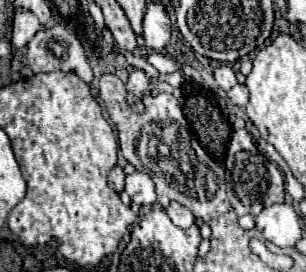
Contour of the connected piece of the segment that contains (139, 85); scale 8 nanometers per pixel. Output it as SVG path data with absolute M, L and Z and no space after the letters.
M133 69L129 73L125 89L127 89L127 105L129 105L129 109L133 109L133 113L143 113L145 111L143 97L149 91L149 79L147 79L145 71L143 69Z

